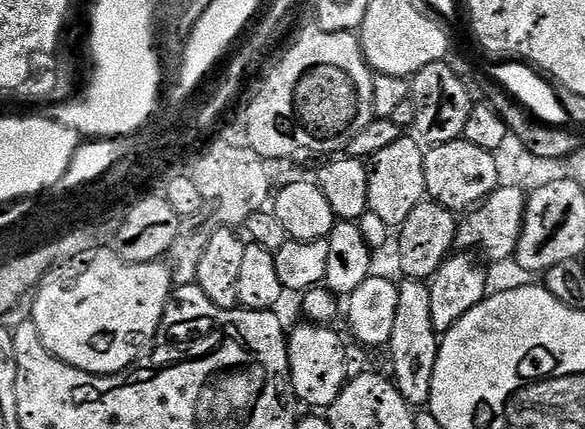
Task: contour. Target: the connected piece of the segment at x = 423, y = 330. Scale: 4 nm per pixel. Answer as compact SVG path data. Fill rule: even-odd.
M404 280L399 283L398 313L394 319L394 336L390 343L392 350L392 371L398 392L408 405L424 408L432 401L434 368L440 351L441 335L434 328L434 316L430 316L432 287L424 280Z

